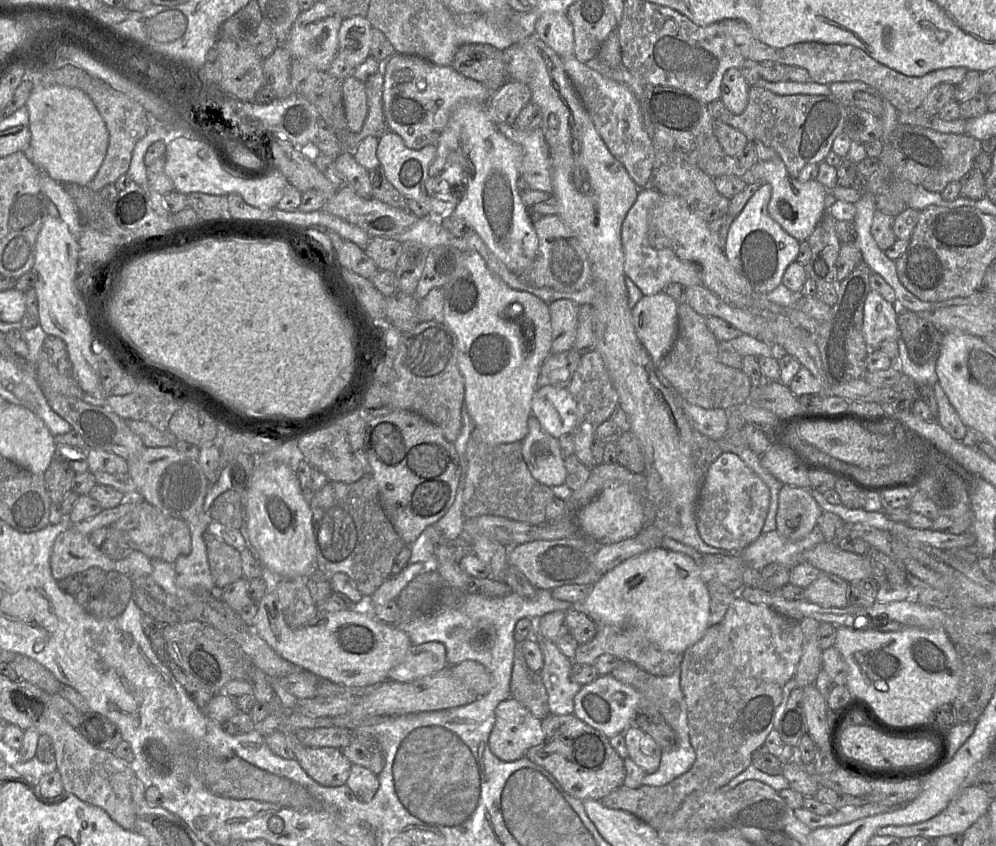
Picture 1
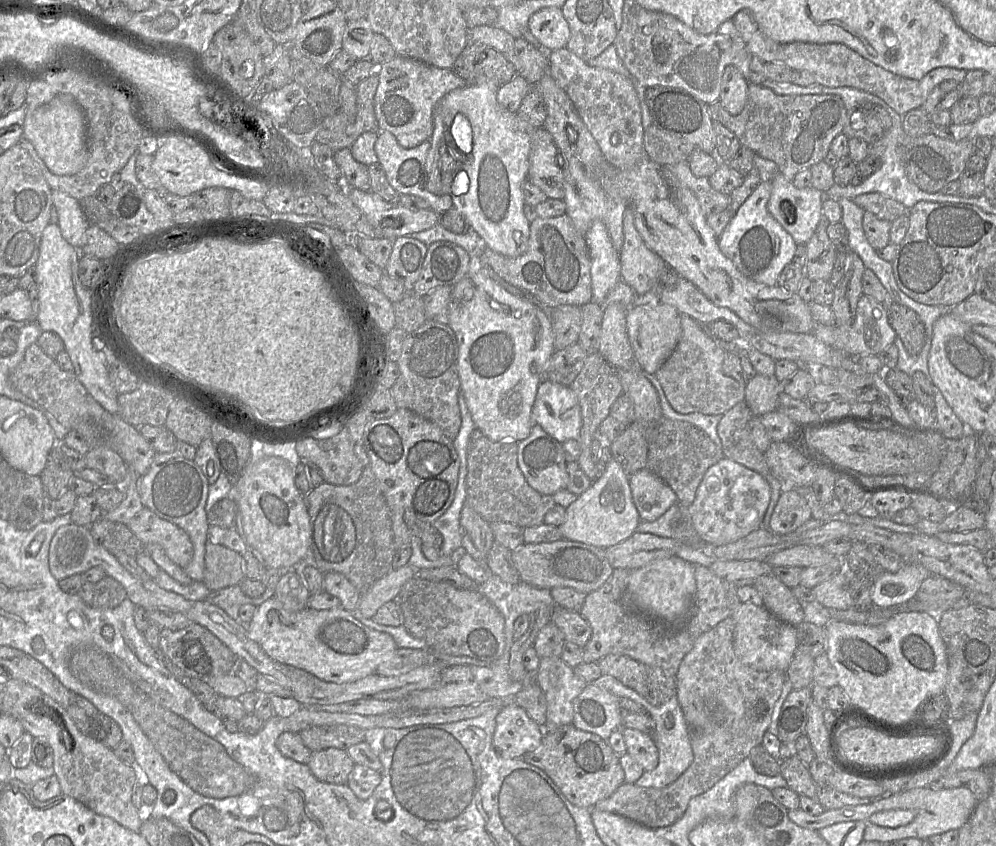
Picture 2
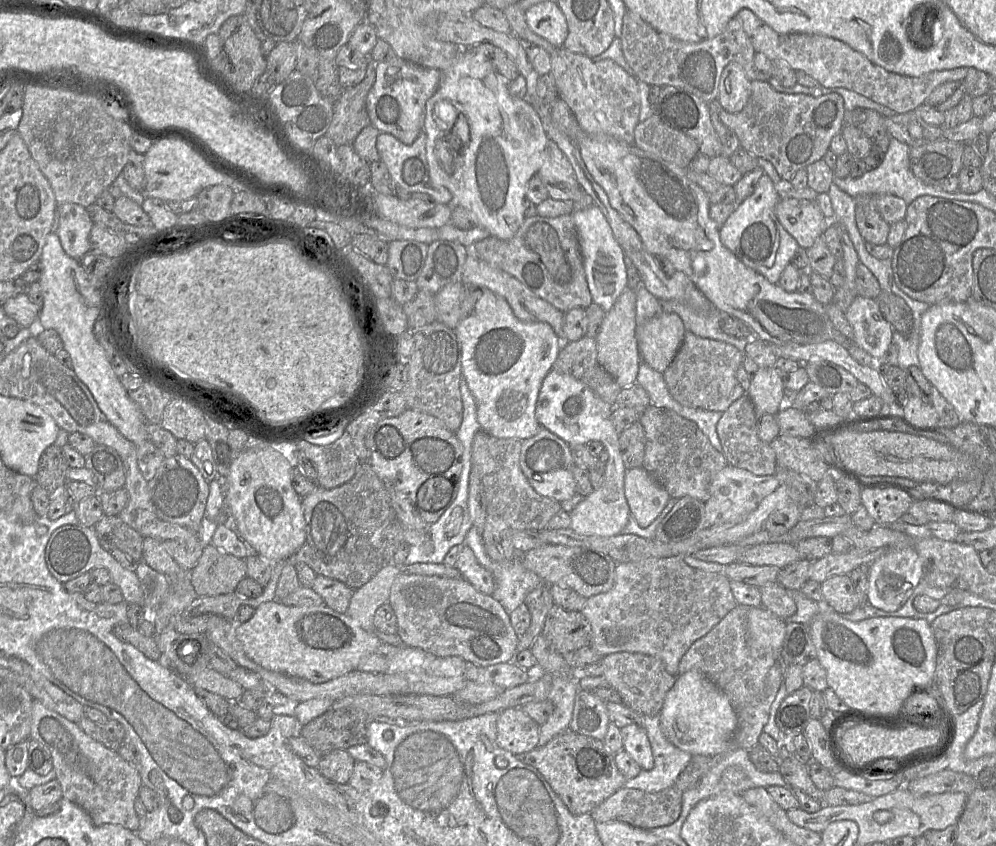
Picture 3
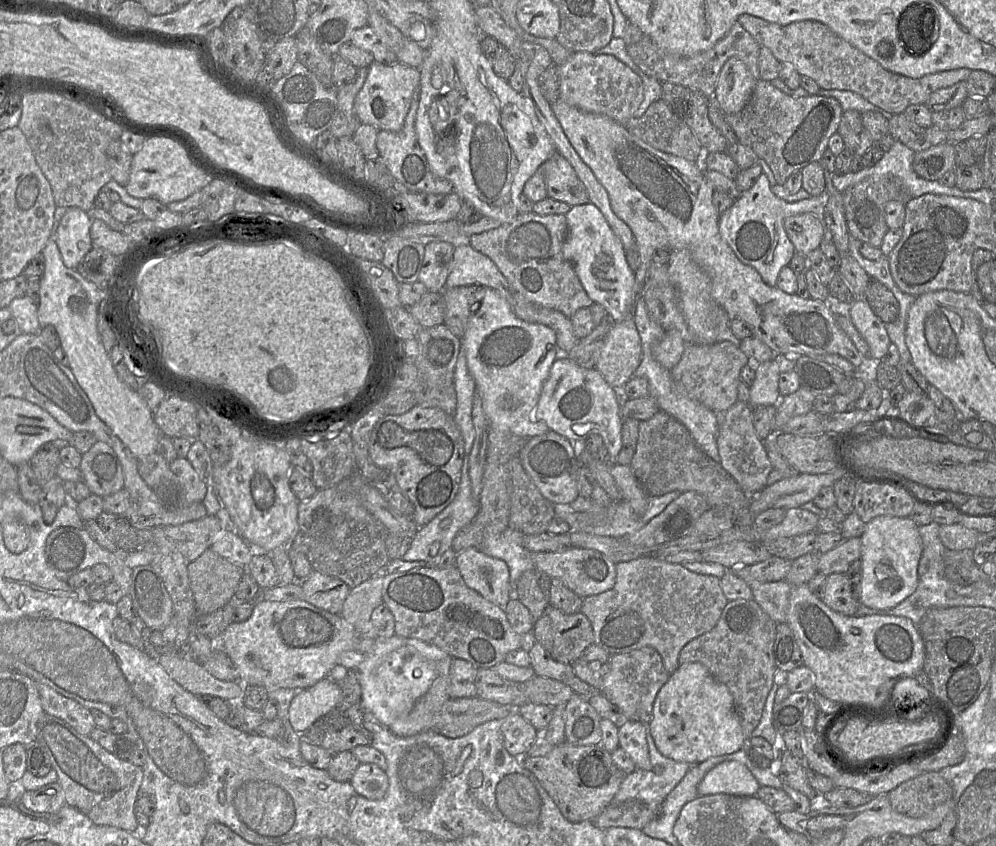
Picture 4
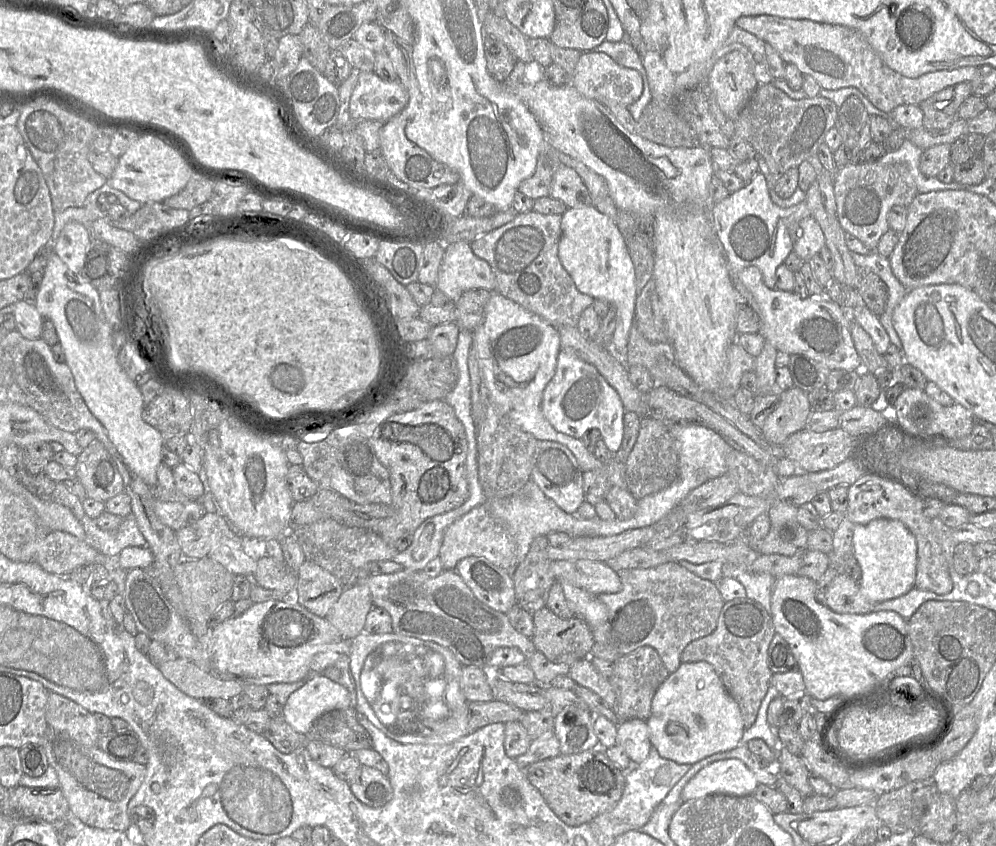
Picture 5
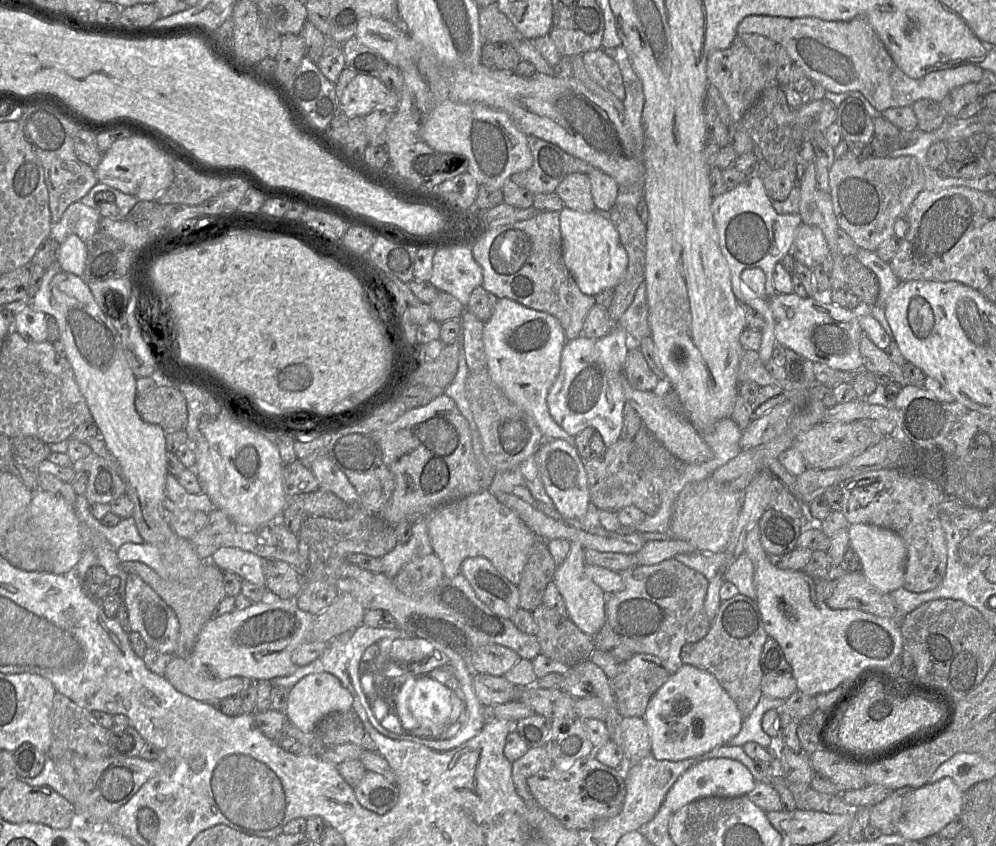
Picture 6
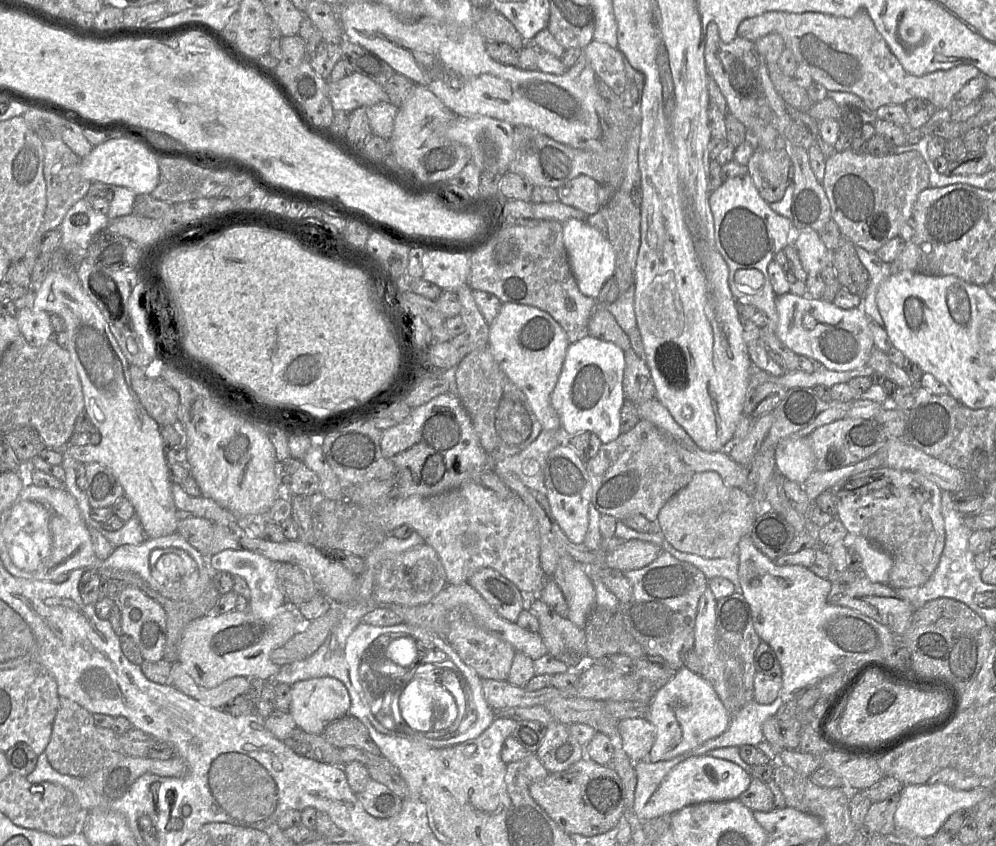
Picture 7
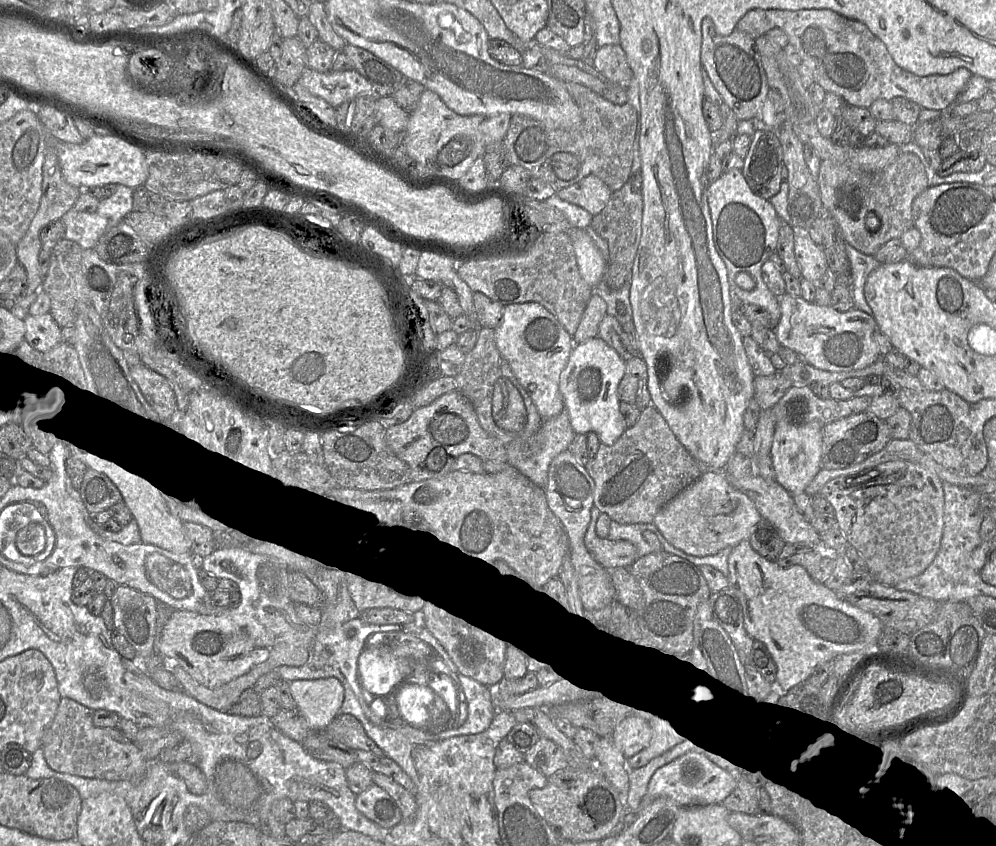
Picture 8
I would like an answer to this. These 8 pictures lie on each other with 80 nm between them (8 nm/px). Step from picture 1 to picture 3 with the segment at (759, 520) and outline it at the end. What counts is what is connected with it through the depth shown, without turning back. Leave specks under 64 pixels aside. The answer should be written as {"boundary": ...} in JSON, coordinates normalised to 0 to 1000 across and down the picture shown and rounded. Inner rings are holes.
{"boundary":[[[730,548],[717,563],[712,573],[712,590],[707,593],[710,623],[728,618],[742,618],[782,573],[783,570],[778,561],[760,563],[751,556]]]}

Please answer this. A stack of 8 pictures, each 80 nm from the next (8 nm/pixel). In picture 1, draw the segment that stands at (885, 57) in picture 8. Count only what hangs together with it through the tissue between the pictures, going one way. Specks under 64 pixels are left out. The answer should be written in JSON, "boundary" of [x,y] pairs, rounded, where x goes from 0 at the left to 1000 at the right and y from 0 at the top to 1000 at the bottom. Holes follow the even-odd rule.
{"boundary":[[[731,22],[720,27],[728,30],[748,70],[761,74],[777,72],[788,78],[807,80],[811,84],[814,95],[822,99],[867,97],[881,105],[903,132],[915,132],[924,128],[939,102],[945,98],[961,100],[972,84],[967,79],[953,79],[933,85],[925,91],[910,90],[883,74],[869,61],[855,53],[803,50],[789,56],[777,56],[759,46],[752,31],[745,24]]]}

